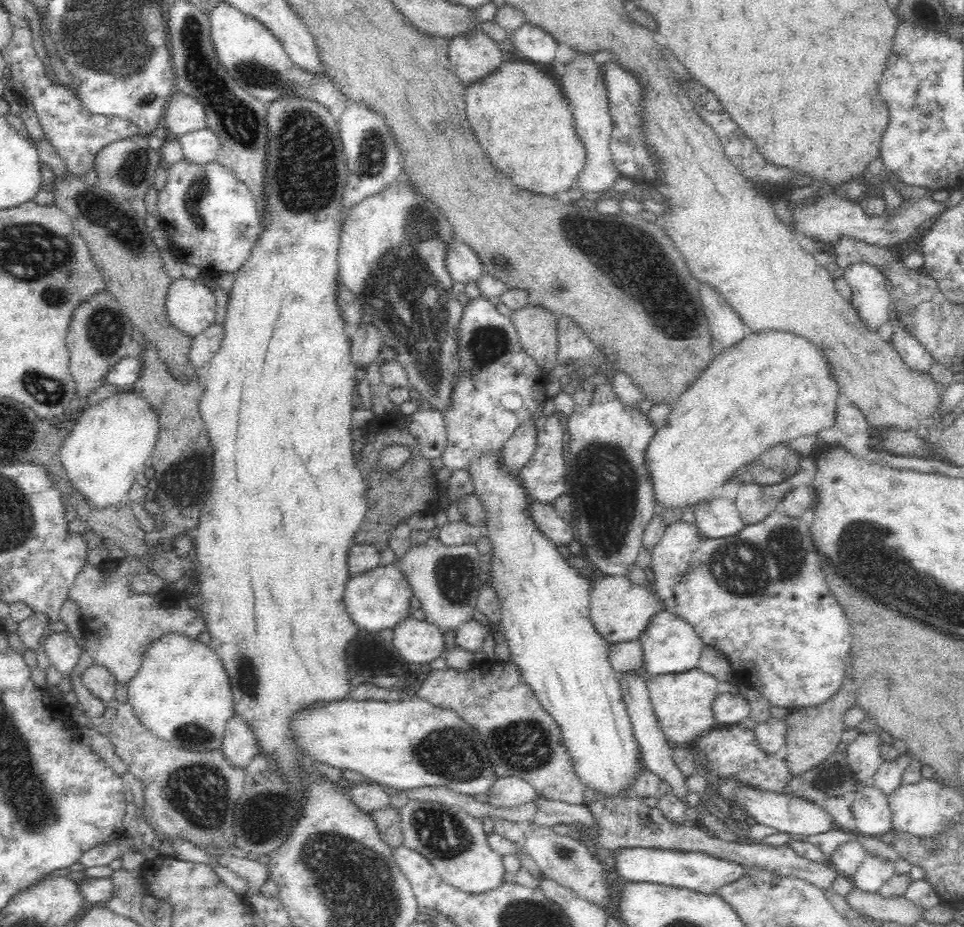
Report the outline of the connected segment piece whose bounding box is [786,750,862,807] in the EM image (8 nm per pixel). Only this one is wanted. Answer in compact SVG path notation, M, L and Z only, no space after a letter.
M837 750L814 768L794 776L786 793L814 801L825 807L824 801L832 796L856 792L862 787L858 776L851 770L846 750Z

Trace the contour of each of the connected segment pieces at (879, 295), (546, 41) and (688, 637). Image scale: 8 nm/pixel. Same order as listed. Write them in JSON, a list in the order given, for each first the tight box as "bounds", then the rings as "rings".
[{"bounds":[844,261,890,330],"rings":[[[854,261],[854,264],[846,266],[844,269],[844,280],[850,284],[853,298],[851,304],[857,309],[858,315],[864,319],[869,328],[878,330],[888,318],[890,310],[890,292],[885,288],[887,274],[885,268],[879,268],[871,264],[870,261]]]},{"bounds":[508,22,557,63],"rings":[[[526,22],[510,34],[508,49],[513,57],[522,56],[532,63],[547,63],[554,60],[557,43],[546,29]]]},{"bounds":[640,610,703,677],"rings":[[[661,610],[648,624],[640,636],[644,650],[644,665],[648,677],[659,674],[676,674],[694,668],[702,654],[703,640],[694,627],[677,614]]]}]

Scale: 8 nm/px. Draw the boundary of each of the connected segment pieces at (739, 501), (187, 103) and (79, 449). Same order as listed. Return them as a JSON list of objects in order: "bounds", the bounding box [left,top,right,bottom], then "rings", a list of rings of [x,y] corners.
[{"bounds":[734,481,792,524],"rings":[[[786,481],[771,485],[741,485],[734,503],[744,524],[757,523],[778,509],[781,498],[790,487],[792,485]]]},{"bounds":[163,91,207,137],"rings":[[[174,91],[165,107],[163,125],[169,137],[180,137],[207,127],[202,103],[194,96]]]},{"bounds":[60,388,160,507],"rings":[[[130,388],[120,389],[113,396],[108,396],[92,406],[82,406],[80,418],[76,418],[76,424],[72,428],[68,438],[64,440],[60,448],[60,460],[66,467],[66,473],[76,489],[82,491],[94,505],[103,507],[114,503],[126,502],[126,494],[132,483],[136,480],[136,474],[143,472],[146,460],[150,459],[154,447],[158,442],[160,430],[160,418],[150,402],[140,393]]]}]

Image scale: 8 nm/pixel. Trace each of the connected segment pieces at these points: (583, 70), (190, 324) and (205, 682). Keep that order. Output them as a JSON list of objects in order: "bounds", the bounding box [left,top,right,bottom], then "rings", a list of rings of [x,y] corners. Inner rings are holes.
[{"bounds":[559,50,620,194],"rings":[[[572,50],[573,55],[564,64],[559,85],[572,107],[576,133],[586,147],[586,166],[578,176],[576,187],[585,192],[612,194],[611,186],[620,171],[614,166],[609,144],[613,128],[612,117],[608,112],[608,83],[606,83],[605,66],[602,63],[603,51]]]},{"bounds":[167,277,217,338],"rings":[[[180,277],[173,281],[167,297],[167,315],[170,323],[193,338],[210,327],[216,315],[217,302],[213,287],[198,279]]]},{"bounds":[127,634,235,752],"rings":[[[166,634],[146,650],[138,674],[127,685],[127,698],[134,705],[134,715],[156,736],[180,749],[195,752],[221,749],[226,724],[235,714],[234,697],[223,662],[208,645],[182,634]]]}]

